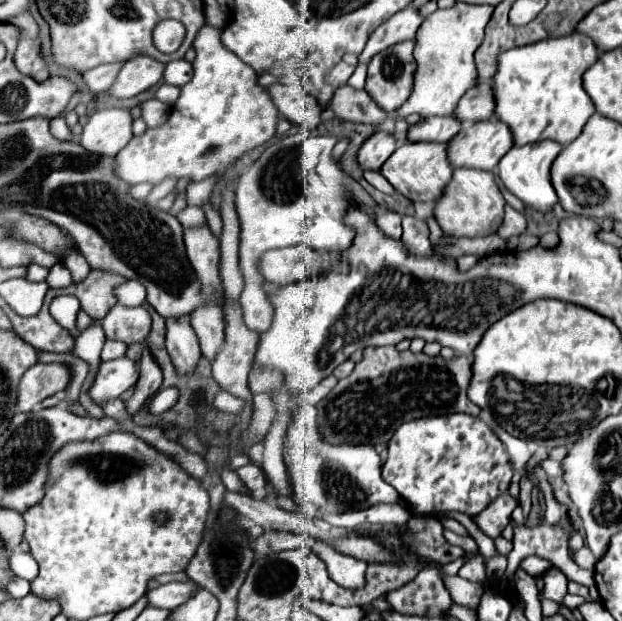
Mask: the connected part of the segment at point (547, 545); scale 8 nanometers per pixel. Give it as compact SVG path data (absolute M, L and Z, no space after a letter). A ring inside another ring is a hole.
M562 517L562 527L550 527L550 525L540 525L540 527L524 527L524 525L518 525L512 518L510 520L510 525L514 527L514 549L510 551L508 555L508 565L506 571L501 579L501 594L508 597L508 593L513 593L515 591L514 585L514 573L516 569L520 567L522 559L526 559L528 555L538 555L542 559L548 559L552 565L560 567L564 571L564 575L568 577L568 581L574 581L574 583L580 583L584 587L592 587L594 585L594 571L588 571L588 569L582 569L580 565L576 565L570 557L568 557L568 539L570 535L574 533L570 529L570 525L566 525L566 517Z

